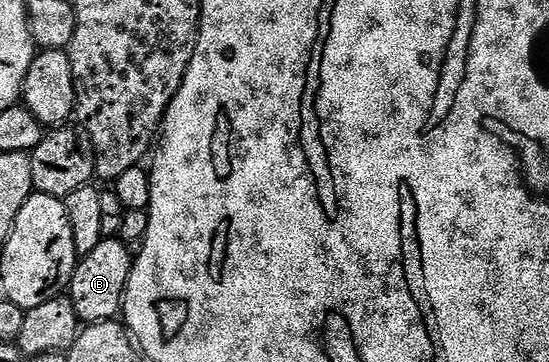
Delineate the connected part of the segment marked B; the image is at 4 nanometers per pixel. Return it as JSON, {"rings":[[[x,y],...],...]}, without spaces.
{"rings":[[[117,237],[102,239],[95,251],[78,260],[67,290],[67,296],[77,312],[78,322],[94,325],[100,321],[114,320],[121,313],[121,303],[125,300],[125,288],[134,260],[130,246]]]}

